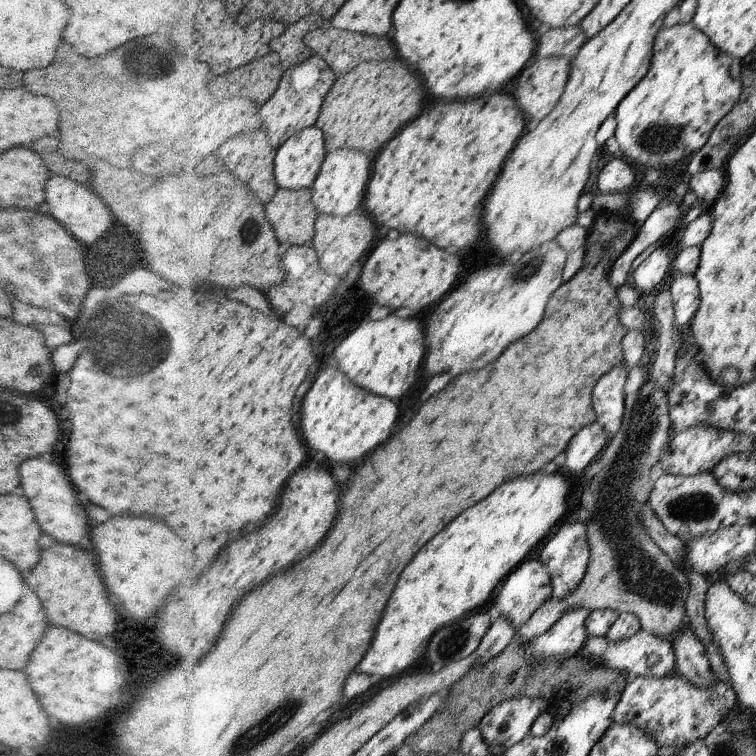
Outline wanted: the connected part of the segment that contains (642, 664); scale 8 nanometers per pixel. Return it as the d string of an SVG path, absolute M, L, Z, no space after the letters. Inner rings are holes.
M640 629L632 638L624 641L609 641L606 637L590 637L584 641L580 652L590 662L614 670L624 670L630 679L637 676L666 677L676 670L673 644L651 632Z

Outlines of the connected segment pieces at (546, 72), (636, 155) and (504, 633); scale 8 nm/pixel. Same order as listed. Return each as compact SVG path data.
M551 56L534 60L518 76L516 100L526 116L542 120L550 115L566 90L570 60Z
M678 23L658 32L654 42L654 61L642 82L626 95L616 107L615 139L624 156L640 166L654 168L678 162L684 156L699 151L711 138L714 126L730 114L734 104L742 98L744 78L742 60L720 50L710 37L692 23Z
M500 616L490 625L484 638L480 641L478 648L475 650L477 656L477 666L484 666L489 660L498 656L515 638L514 630L508 619Z

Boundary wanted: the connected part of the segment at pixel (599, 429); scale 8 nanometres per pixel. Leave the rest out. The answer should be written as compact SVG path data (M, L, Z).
M595 421L584 426L580 436L576 436L576 440L572 440L572 448L568 448L568 452L566 452L564 468L568 472L574 470L574 474L584 470L598 456L598 452L606 446L606 442L608 442L608 432L604 425Z

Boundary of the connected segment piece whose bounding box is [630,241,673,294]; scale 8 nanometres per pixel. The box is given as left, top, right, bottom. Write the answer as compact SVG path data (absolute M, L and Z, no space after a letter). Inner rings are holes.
M665 242L658 245L649 256L642 257L634 267L630 284L644 294L658 291L656 286L664 284L672 268L673 260L668 254Z

